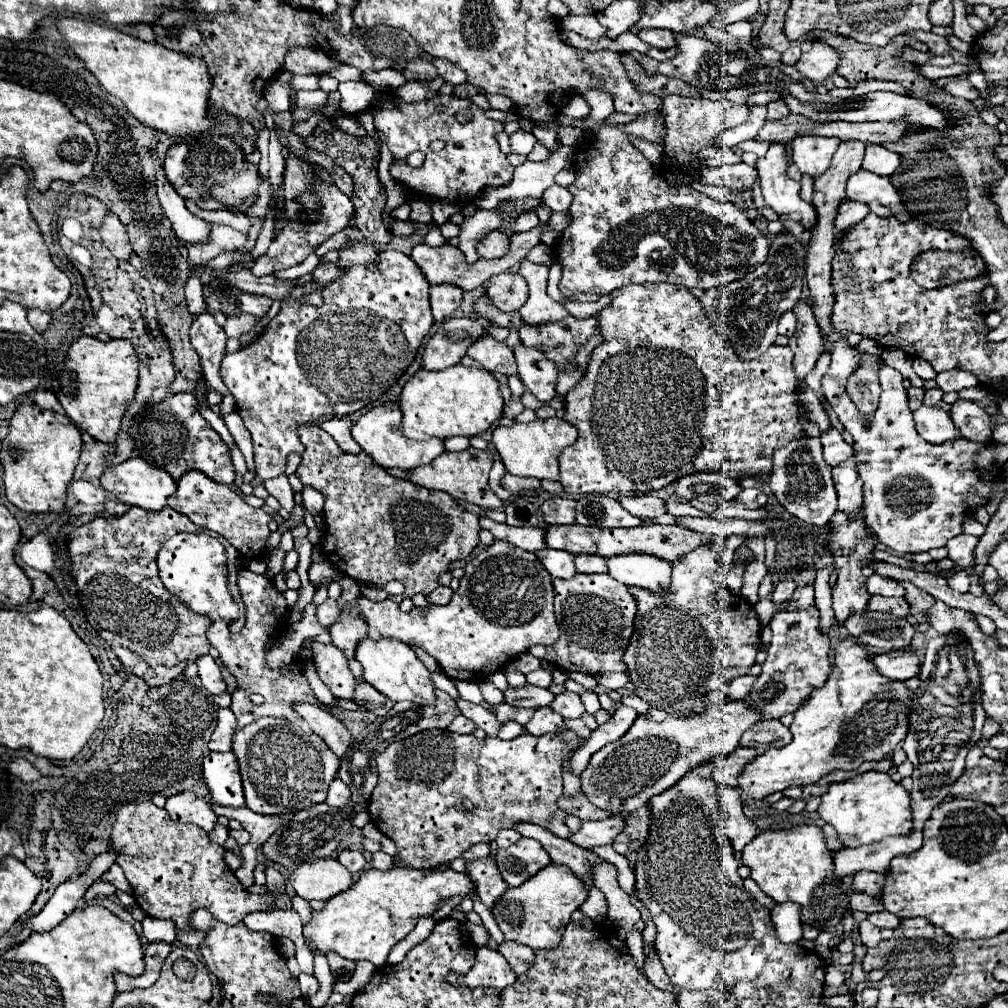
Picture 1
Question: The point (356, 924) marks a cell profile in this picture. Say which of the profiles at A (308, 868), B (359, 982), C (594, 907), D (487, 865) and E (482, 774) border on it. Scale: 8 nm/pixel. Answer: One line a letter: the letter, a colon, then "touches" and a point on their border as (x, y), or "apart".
A: touches (339, 892)
B: touches (368, 961)
C: apart
D: touches (472, 880)
E: touches (415, 868)

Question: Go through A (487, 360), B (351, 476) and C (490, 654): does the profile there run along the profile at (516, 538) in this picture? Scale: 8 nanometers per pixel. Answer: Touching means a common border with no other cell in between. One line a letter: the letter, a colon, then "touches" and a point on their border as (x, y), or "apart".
A: apart
B: touches (478, 523)
C: touches (514, 545)

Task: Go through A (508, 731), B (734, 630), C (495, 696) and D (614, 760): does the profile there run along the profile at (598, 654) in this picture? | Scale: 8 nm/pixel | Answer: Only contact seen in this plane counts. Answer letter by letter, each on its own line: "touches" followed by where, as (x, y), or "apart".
A: apart
B: touches (633, 628)
C: apart
D: apart

